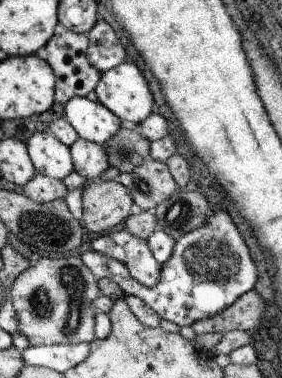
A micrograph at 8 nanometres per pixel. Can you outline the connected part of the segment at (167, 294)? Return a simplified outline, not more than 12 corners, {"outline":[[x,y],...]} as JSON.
{"outline":[[224,211],[175,241],[146,288],[97,251],[97,278],[142,299],[160,320],[192,326],[258,279]]}

